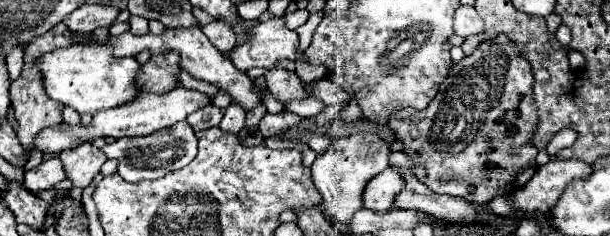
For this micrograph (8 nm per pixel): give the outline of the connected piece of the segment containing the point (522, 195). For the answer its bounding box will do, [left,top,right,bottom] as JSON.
[511,160,591,212]

